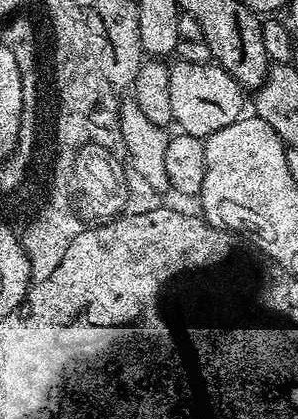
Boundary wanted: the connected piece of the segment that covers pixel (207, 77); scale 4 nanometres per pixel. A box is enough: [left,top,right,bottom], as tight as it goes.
[169,63,248,138]

